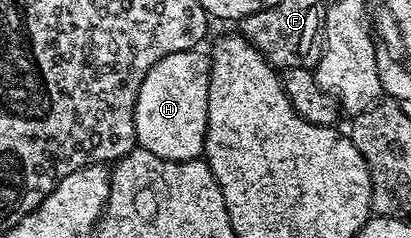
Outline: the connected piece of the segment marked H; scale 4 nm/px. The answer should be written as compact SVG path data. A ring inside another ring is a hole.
M193 49L162 57L162 61L146 73L146 81L142 81L142 89L138 89L134 109L136 141L139 147L154 153L154 157L181 163L199 159L204 154L212 60L202 52Z

